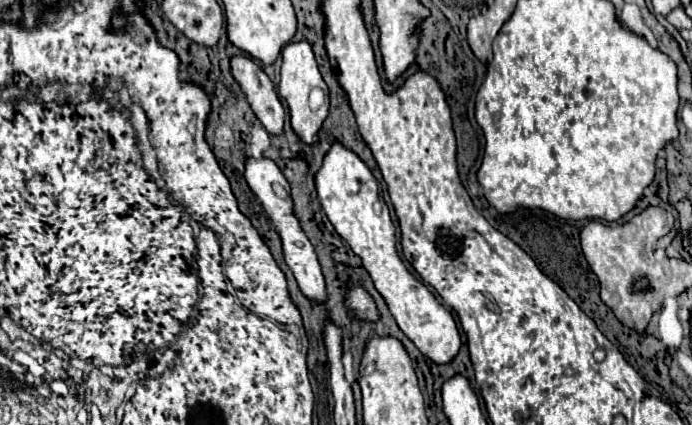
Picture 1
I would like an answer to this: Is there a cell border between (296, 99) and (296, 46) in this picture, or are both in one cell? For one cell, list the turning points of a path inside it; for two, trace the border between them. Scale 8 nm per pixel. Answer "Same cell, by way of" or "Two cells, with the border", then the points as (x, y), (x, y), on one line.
Same cell, by way of (299, 73)

